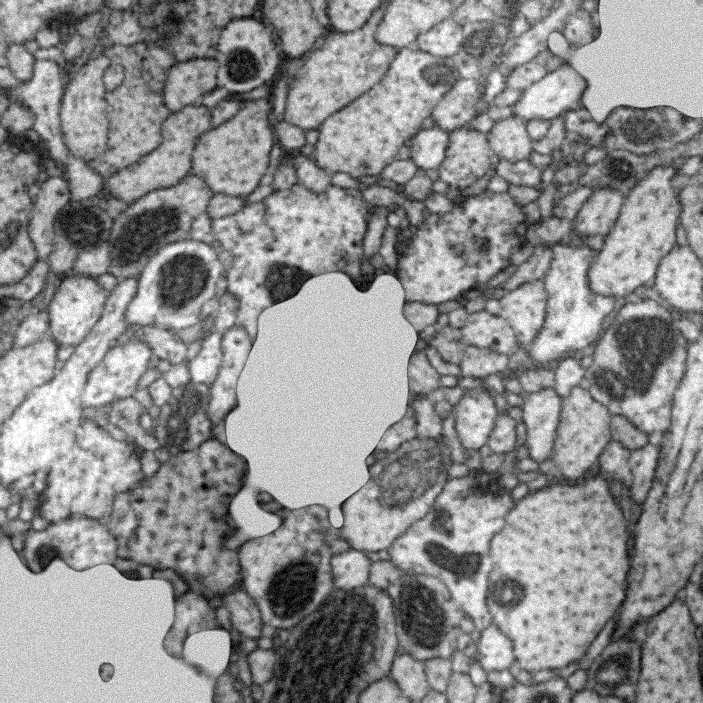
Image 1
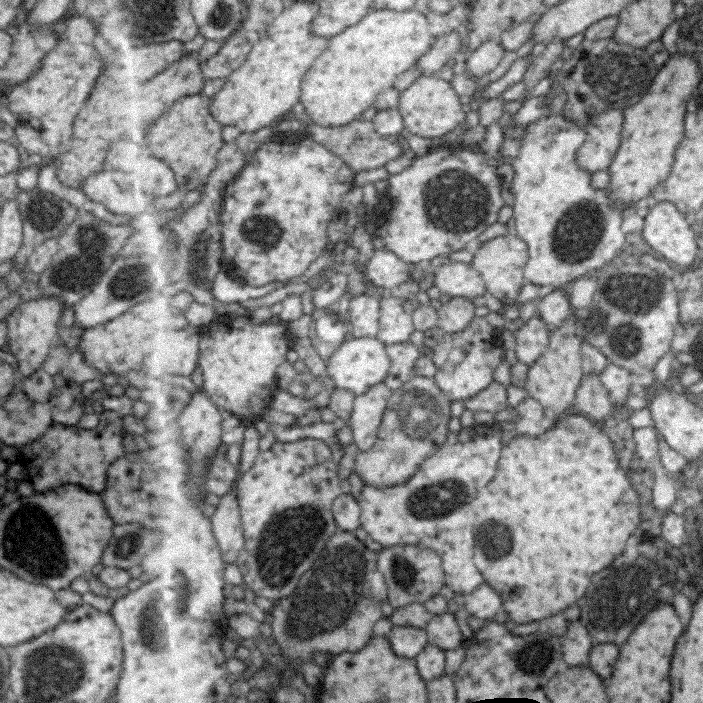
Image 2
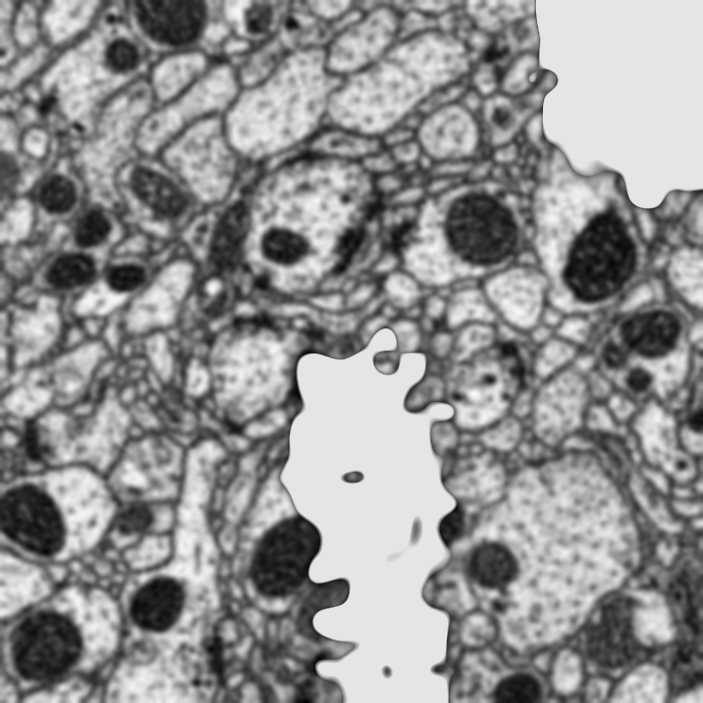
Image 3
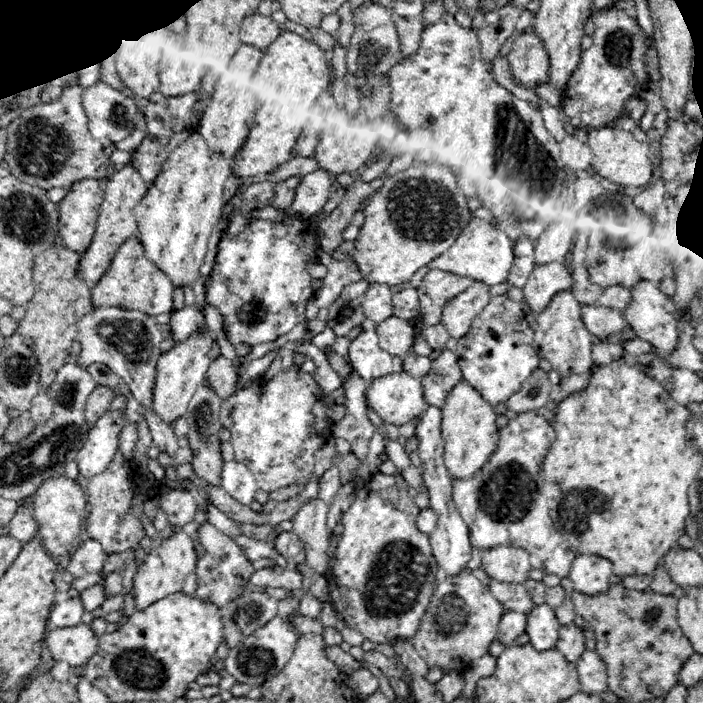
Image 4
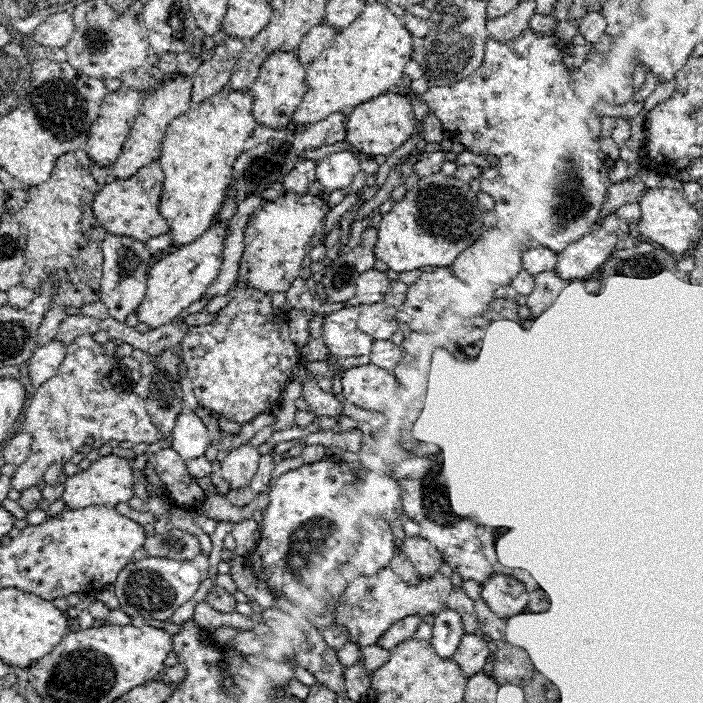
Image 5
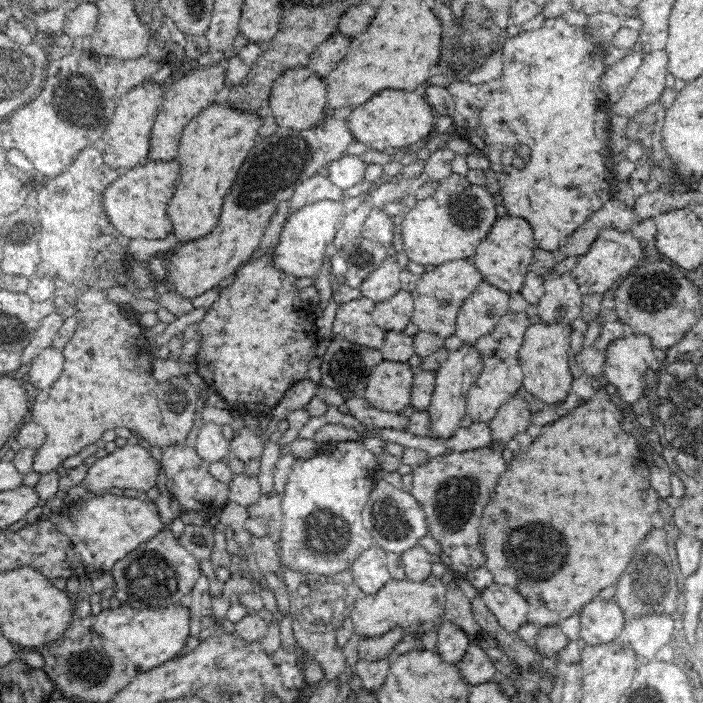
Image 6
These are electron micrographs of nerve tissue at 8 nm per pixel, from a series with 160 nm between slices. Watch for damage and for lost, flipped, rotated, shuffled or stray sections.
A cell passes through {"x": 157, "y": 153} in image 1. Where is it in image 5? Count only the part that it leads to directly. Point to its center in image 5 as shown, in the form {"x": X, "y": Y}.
{"x": 157, "y": 110}

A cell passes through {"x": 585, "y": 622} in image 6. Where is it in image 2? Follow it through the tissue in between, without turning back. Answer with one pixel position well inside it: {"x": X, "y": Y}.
{"x": 577, "y": 644}

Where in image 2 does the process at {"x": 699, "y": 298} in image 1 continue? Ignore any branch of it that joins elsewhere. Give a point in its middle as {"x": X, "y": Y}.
{"x": 666, "y": 230}

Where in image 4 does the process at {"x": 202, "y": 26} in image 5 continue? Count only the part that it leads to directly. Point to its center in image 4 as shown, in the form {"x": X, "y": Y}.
{"x": 137, "y": 62}

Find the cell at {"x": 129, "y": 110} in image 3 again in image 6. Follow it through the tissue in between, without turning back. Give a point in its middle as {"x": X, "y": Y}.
{"x": 79, "y": 250}

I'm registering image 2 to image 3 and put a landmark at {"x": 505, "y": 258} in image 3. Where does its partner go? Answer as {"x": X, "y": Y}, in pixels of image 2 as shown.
{"x": 485, "y": 227}

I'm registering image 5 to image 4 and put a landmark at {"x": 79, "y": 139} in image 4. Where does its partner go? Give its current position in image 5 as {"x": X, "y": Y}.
{"x": 138, "y": 44}

